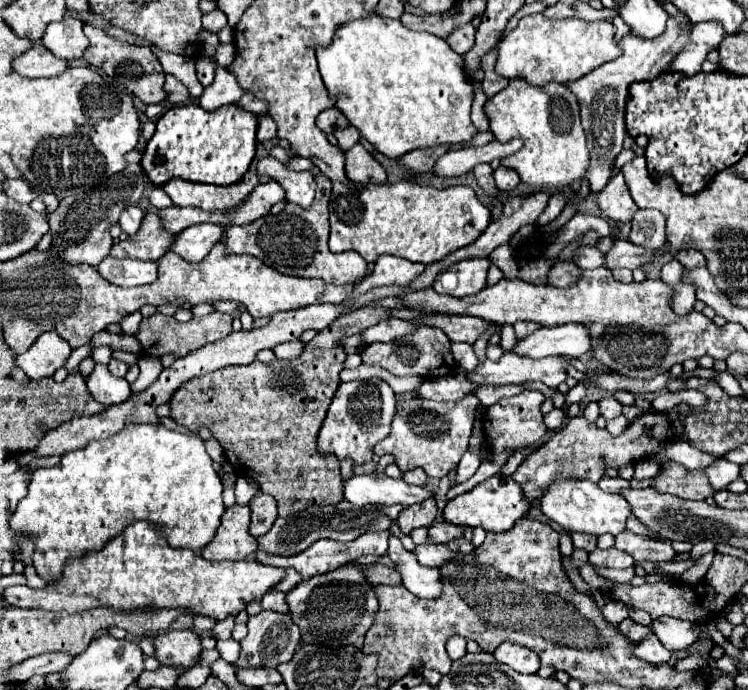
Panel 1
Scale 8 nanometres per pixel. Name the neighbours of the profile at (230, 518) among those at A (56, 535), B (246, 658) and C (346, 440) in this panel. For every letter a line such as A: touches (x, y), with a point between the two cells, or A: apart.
A: touches (216, 531)
B: apart
C: apart

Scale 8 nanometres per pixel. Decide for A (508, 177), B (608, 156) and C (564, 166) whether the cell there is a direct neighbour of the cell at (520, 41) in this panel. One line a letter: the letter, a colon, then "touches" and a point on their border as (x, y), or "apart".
A: apart
B: touches (598, 66)
C: touches (535, 84)

